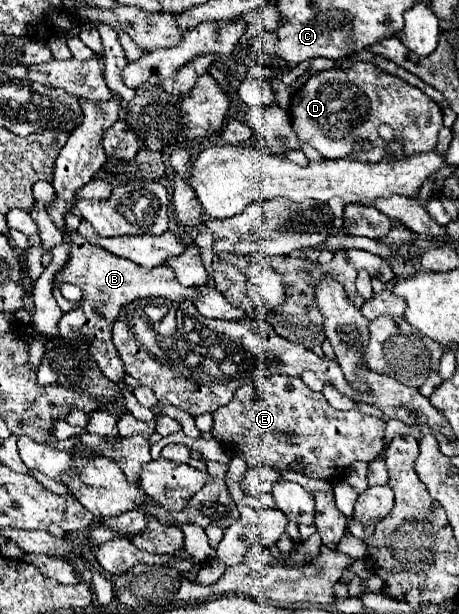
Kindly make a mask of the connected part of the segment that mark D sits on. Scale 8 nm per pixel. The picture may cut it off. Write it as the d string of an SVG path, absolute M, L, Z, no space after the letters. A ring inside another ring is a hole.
M356 62L350 68L330 68L310 76L310 80L294 92L290 100L290 116L296 136L300 136L302 142L314 146L322 158L350 156L358 138L370 140L374 148L358 152L358 158L364 162L380 162L386 156L386 146L392 140L400 140L406 154L434 150L436 136L442 128L442 108L432 98L428 98L422 90L404 82L402 78L386 74L368 62Z

